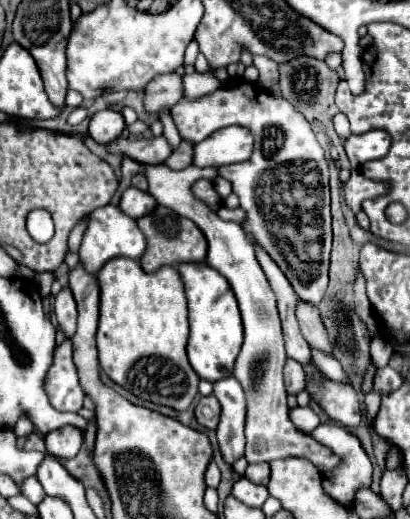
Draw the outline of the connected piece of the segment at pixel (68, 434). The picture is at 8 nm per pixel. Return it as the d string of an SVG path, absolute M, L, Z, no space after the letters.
M63 426L45 436L47 454L55 458L75 458L83 444L83 430L75 426Z

